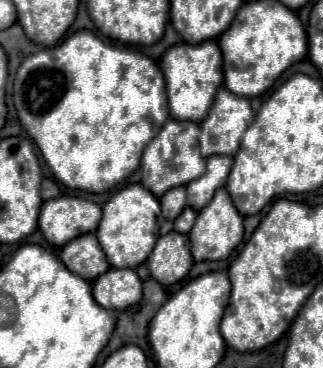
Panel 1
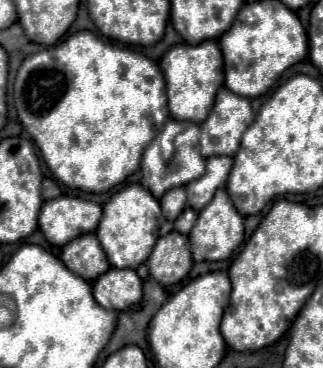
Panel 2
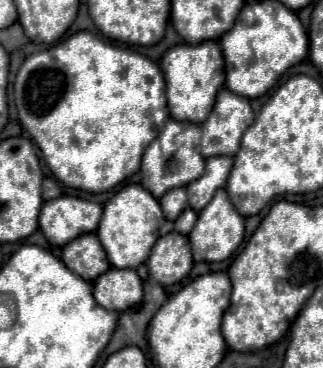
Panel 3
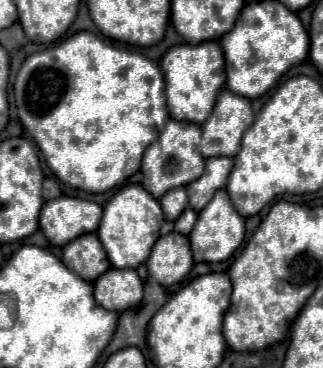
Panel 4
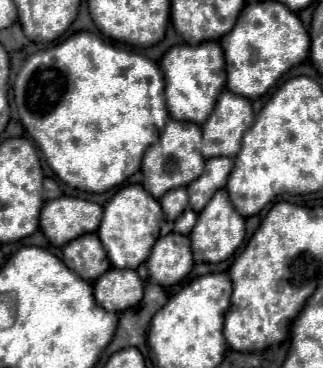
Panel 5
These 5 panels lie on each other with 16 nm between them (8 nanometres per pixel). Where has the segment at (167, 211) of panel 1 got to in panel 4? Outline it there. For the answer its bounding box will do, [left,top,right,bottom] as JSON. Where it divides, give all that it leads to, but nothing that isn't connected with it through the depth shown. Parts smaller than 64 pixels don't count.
[160,188,188,220]

